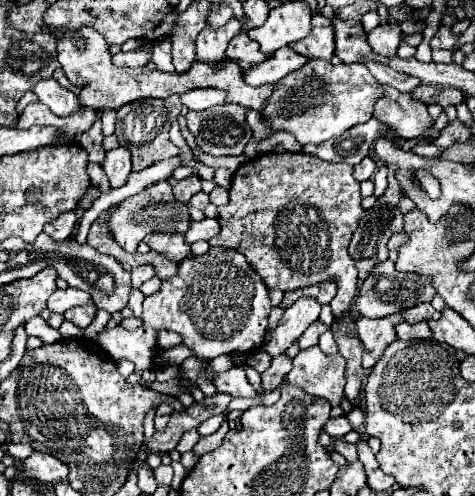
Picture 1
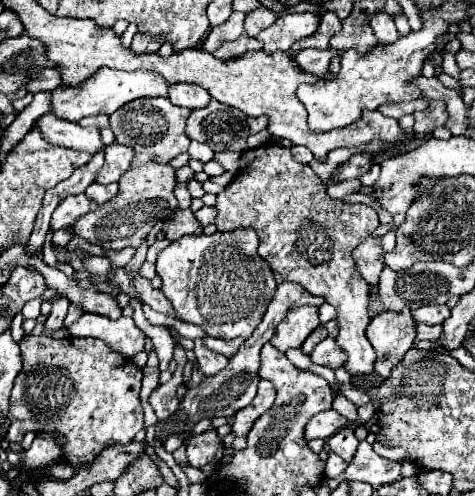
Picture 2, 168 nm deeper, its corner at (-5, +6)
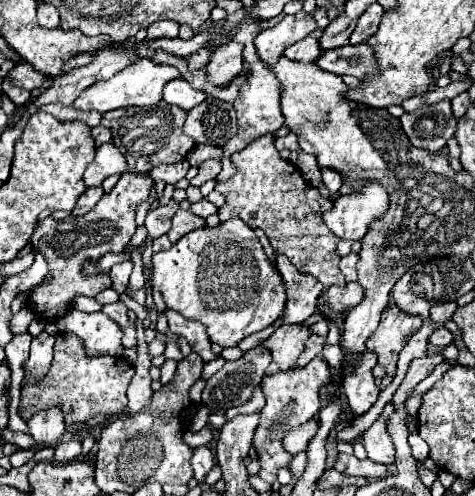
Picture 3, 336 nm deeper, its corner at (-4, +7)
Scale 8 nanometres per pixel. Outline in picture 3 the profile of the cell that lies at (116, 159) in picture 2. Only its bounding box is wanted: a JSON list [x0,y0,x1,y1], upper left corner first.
[84,143,128,187]

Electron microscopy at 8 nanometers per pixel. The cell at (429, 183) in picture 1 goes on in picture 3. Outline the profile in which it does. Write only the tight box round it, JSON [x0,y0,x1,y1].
[324,181,390,239]

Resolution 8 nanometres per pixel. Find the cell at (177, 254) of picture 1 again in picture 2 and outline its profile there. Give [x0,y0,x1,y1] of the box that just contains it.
[165,208,203,240]

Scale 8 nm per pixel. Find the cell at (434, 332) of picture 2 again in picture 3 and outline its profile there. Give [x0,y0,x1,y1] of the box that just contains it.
[430,327,452,347]

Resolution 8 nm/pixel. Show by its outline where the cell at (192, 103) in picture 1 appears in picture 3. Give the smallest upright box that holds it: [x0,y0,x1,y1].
[164,77,206,111]

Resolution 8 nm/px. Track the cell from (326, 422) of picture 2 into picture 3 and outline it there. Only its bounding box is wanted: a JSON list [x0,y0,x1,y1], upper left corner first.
[284,419,320,455]

